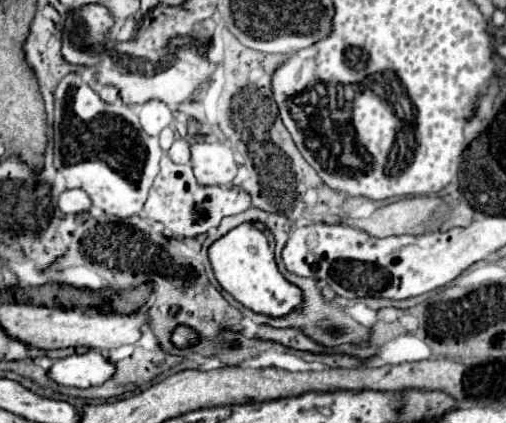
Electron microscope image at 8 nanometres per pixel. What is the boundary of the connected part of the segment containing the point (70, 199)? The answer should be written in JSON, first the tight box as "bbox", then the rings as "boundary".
{"bbox":[59,189,91,213],"boundary":[[[69,189],[63,191],[59,195],[59,209],[63,213],[81,213],[81,211],[89,211],[91,207],[91,199],[87,197],[87,193],[83,193],[83,189]]]}

